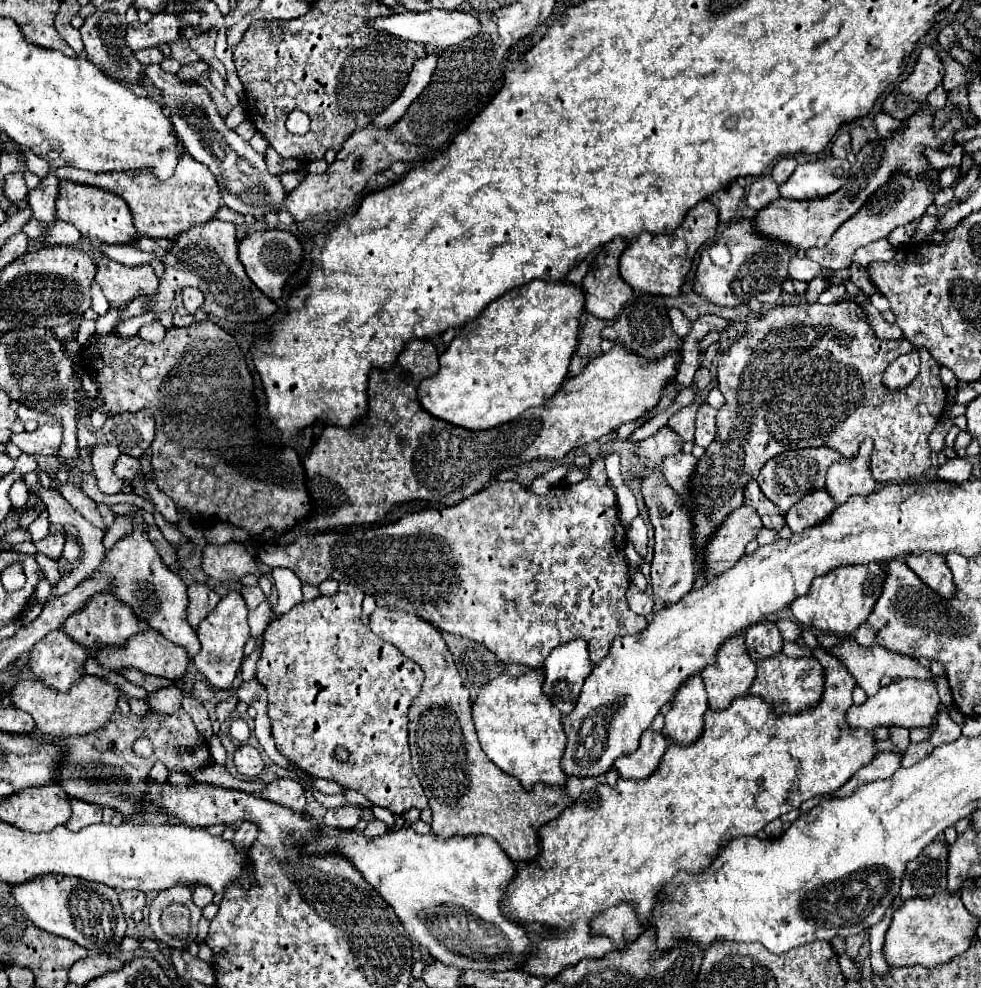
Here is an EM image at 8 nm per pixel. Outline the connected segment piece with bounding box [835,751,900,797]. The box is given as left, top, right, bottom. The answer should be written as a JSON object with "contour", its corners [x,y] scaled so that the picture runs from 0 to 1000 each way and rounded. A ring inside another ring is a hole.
{"contour":[[[899,760],[887,772],[883,772],[871,786],[856,797],[851,802],[851,806],[863,807],[873,801],[875,797],[887,793],[887,790],[905,788],[915,776],[917,776],[917,764],[907,762],[907,760]]]}

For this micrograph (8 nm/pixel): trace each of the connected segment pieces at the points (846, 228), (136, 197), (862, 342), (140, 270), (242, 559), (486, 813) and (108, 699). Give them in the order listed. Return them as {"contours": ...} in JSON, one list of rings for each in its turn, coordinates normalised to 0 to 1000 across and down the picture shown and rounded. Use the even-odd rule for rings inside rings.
{"contours":[[[[911,177],[901,189],[897,189],[883,205],[881,210],[869,218],[864,224],[860,224],[854,234],[848,238],[846,246],[840,250],[832,250],[832,252],[824,252],[822,260],[826,260],[828,264],[836,266],[840,272],[844,274],[856,274],[856,272],[864,272],[866,264],[871,260],[871,254],[875,250],[881,250],[893,242],[905,240],[909,232],[913,232],[915,228],[926,228],[932,222],[940,220],[940,216],[944,214],[944,210],[948,205],[952,205],[952,193],[950,185],[946,185],[944,181],[928,181],[928,179],[919,179],[919,177]]],[[[188,155],[177,177],[169,183],[159,181],[155,175],[147,173],[130,173],[130,175],[92,175],[75,169],[61,169],[61,181],[96,187],[108,193],[114,193],[128,201],[133,214],[137,218],[137,228],[143,238],[155,242],[179,242],[179,238],[192,234],[198,228],[212,226],[220,214],[226,210],[226,197],[220,187],[218,177],[206,165],[198,163],[196,157]]],[[[856,305],[848,309],[838,307],[815,307],[815,309],[793,309],[773,323],[765,323],[760,337],[754,345],[732,359],[732,394],[736,396],[740,410],[732,414],[732,440],[722,450],[718,463],[712,465],[709,477],[703,485],[705,507],[697,505],[697,513],[705,523],[705,546],[709,552],[709,574],[718,552],[730,539],[730,533],[758,509],[758,493],[765,485],[771,485],[779,469],[799,456],[820,452],[848,452],[860,463],[871,465],[877,448],[887,442],[891,454],[887,459],[887,479],[895,489],[924,487],[940,481],[948,475],[946,442],[952,436],[960,416],[964,412],[964,398],[958,386],[958,367],[938,351],[940,373],[938,380],[919,396],[907,396],[899,390],[901,373],[917,359],[932,351],[919,345],[893,343],[889,331],[883,325],[879,311],[873,305]]],[[[110,260],[100,264],[100,278],[98,286],[104,290],[112,313],[124,313],[139,301],[159,299],[161,295],[161,280],[157,278],[155,270],[126,270]]],[[[234,548],[230,552],[210,552],[206,574],[212,582],[218,582],[222,588],[236,588],[249,582],[261,582],[267,598],[271,602],[275,602],[277,598],[277,590],[265,580],[261,564],[257,564],[245,548]]],[[[385,614],[377,622],[377,637],[432,679],[428,703],[418,714],[416,740],[420,778],[432,797],[442,827],[440,841],[449,847],[497,845],[510,853],[526,876],[542,871],[550,863],[550,837],[567,829],[571,821],[583,817],[587,811],[579,805],[577,797],[555,797],[555,793],[546,793],[542,801],[534,801],[528,788],[522,788],[522,784],[510,780],[493,766],[479,724],[479,701],[471,693],[463,667],[444,635],[426,622]]],[[[86,683],[82,691],[73,691],[73,695],[63,701],[47,695],[47,691],[41,691],[41,687],[24,687],[14,693],[12,712],[14,716],[31,722],[37,730],[39,740],[45,742],[47,746],[69,746],[69,744],[88,744],[106,736],[114,720],[118,720],[120,716],[118,714],[120,703],[122,699],[116,693],[92,683]]]]}

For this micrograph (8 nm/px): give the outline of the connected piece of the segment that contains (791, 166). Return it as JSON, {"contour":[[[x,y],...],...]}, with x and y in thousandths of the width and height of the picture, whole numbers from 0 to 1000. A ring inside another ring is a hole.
{"contour":[[[809,159],[795,161],[795,163],[789,167],[789,171],[787,171],[787,179],[789,179],[791,185],[799,185],[799,183],[807,177],[809,171],[811,171],[811,161],[809,161]]]}

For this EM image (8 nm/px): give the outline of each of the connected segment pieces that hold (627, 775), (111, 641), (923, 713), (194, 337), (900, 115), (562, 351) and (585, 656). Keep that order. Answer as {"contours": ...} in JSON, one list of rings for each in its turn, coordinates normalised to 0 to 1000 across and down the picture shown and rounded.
{"contours":[[[[661,738],[656,740],[648,762],[628,768],[626,776],[630,778],[632,788],[659,788],[673,774],[679,758],[681,758],[679,746],[675,742]]],[[[98,602],[94,604],[82,618],[77,618],[63,633],[63,639],[69,641],[80,653],[100,657],[100,655],[124,655],[135,643],[143,641],[143,629],[137,618],[114,602]]],[[[917,687],[911,689],[903,695],[899,695],[891,705],[885,705],[885,710],[881,714],[871,714],[864,720],[864,734],[869,738],[883,738],[883,740],[891,740],[893,736],[924,736],[924,738],[932,738],[932,736],[948,736],[952,724],[956,722],[958,716],[958,705],[956,705],[956,697],[954,691],[950,687]]],[[[206,325],[206,327],[196,327],[194,331],[177,331],[173,337],[173,343],[169,341],[165,347],[151,347],[145,345],[143,341],[122,341],[122,339],[94,339],[92,341],[92,351],[88,351],[82,359],[84,359],[84,367],[88,371],[94,369],[94,376],[100,378],[100,386],[102,386],[102,402],[106,402],[106,414],[112,420],[118,418],[126,418],[126,416],[141,416],[147,412],[153,412],[157,416],[159,422],[159,444],[153,452],[155,456],[155,485],[157,489],[161,489],[163,497],[167,497],[169,501],[173,501],[173,505],[179,509],[181,515],[190,517],[194,521],[194,525],[222,525],[228,529],[234,529],[239,533],[251,535],[261,550],[269,550],[267,539],[271,535],[279,537],[279,550],[285,548],[285,544],[300,531],[304,531],[306,527],[314,525],[314,521],[318,521],[318,507],[316,507],[316,499],[312,493],[312,477],[308,473],[308,467],[304,463],[304,459],[298,452],[292,450],[281,450],[281,448],[269,448],[267,446],[267,420],[263,414],[263,406],[259,404],[259,384],[255,373],[251,371],[251,361],[245,355],[245,351],[241,349],[239,341],[232,339],[226,331],[218,329],[216,325]]],[[[942,48],[938,52],[932,74],[911,94],[907,94],[901,100],[899,104],[901,112],[911,120],[924,122],[940,108],[946,94],[958,86],[960,78],[962,78],[962,66],[958,56],[950,48]]],[[[542,284],[534,290],[526,290],[514,297],[510,303],[499,307],[487,323],[475,327],[467,335],[467,339],[461,343],[461,349],[449,359],[449,376],[428,386],[428,410],[432,410],[432,416],[440,418],[440,422],[479,436],[514,430],[526,424],[532,416],[555,410],[573,392],[577,384],[579,369],[589,347],[589,319],[593,315],[593,293],[577,284]]],[[[595,647],[579,649],[567,655],[555,669],[555,701],[573,720],[581,722],[587,714],[587,705],[603,679],[599,651]]]]}

